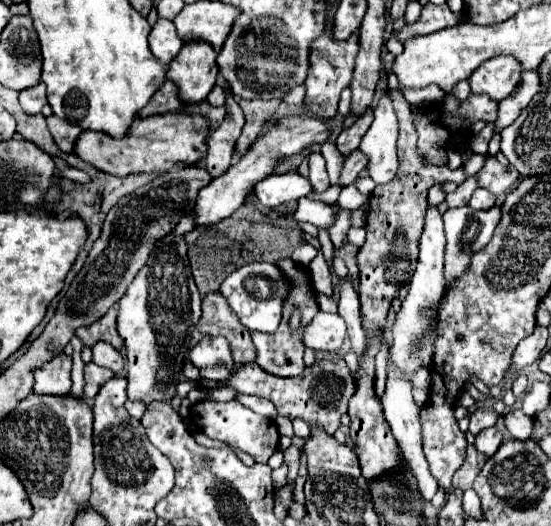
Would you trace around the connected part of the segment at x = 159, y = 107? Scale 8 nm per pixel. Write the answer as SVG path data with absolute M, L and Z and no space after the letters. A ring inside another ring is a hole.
M165 80L163 86L153 94L149 104L139 112L141 118L133 120L123 138L113 138L97 130L83 130L77 138L75 154L83 162L89 162L97 170L113 176L129 176L135 172L165 172L175 164L197 164L207 154L205 136L209 132L209 122L201 116L167 114L175 112L179 106L181 100L177 98L177 86L171 80Z

